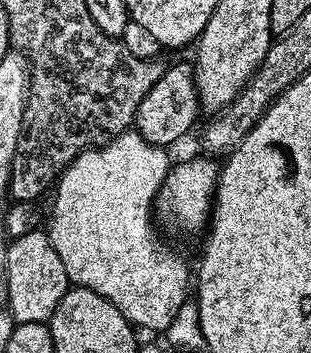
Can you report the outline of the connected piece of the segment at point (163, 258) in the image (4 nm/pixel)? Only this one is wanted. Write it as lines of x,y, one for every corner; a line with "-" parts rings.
132,129
122,131
118,137
104,143
101,147
93,147
90,151
83,151
75,158
71,164
63,170
63,174
59,176
59,182
54,188
55,208
51,211
51,229
49,228
49,236
52,241
53,248
61,257
61,262
65,265
65,273
68,274
70,282
76,287
88,287
91,291
95,291
101,297
105,297
113,305
117,305
117,309
121,309
121,313
131,322
132,327
147,331
159,331
165,333
169,329
169,324
173,322
173,317
177,317
177,309
181,309
181,305
189,302
189,267
182,263
177,256
171,251
162,251
159,248
159,235
155,232
155,223
151,220
151,207
156,206
159,197
159,187
165,181
167,172
173,166
173,159
167,156
168,152
164,148
153,145
149,141
145,141
145,137
141,137
138,131

